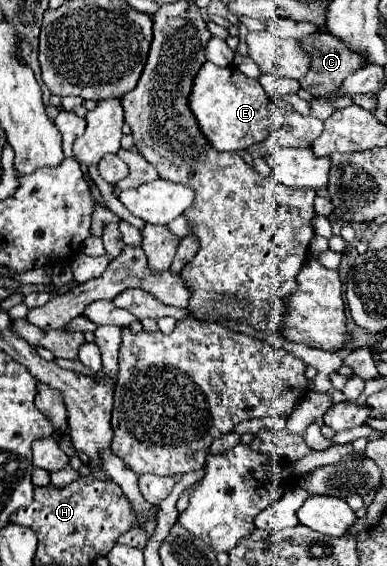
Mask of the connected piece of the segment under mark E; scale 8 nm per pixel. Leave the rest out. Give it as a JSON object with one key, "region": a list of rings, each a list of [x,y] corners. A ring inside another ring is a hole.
{"region":[[[205,63],[195,77],[195,91],[191,93],[191,111],[195,111],[203,133],[217,151],[243,151],[277,131],[283,117],[269,113],[267,103],[271,103],[271,97],[265,93],[265,87],[257,79],[245,77],[235,65],[217,67]]]}

